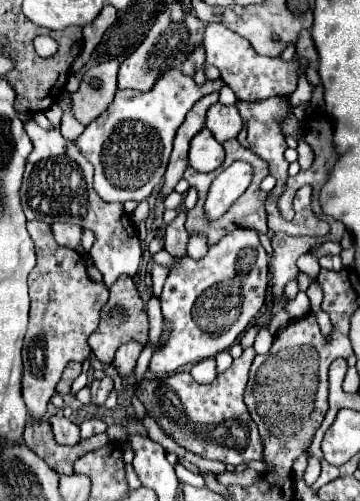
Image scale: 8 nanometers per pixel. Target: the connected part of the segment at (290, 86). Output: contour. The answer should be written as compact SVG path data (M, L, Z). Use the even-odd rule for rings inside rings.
M210 23L204 31L204 49L206 49L206 63L214 65L220 69L222 81L236 93L240 101L264 101L270 97L288 97L294 93L298 87L298 77L302 73L302 59L306 59L304 67L308 67L312 61L318 59L316 47L312 43L312 37L309 31L303 30L298 37L296 45L296 57L290 61L284 61L282 57L260 57L252 45L236 35L234 31L226 29L220 23Z

